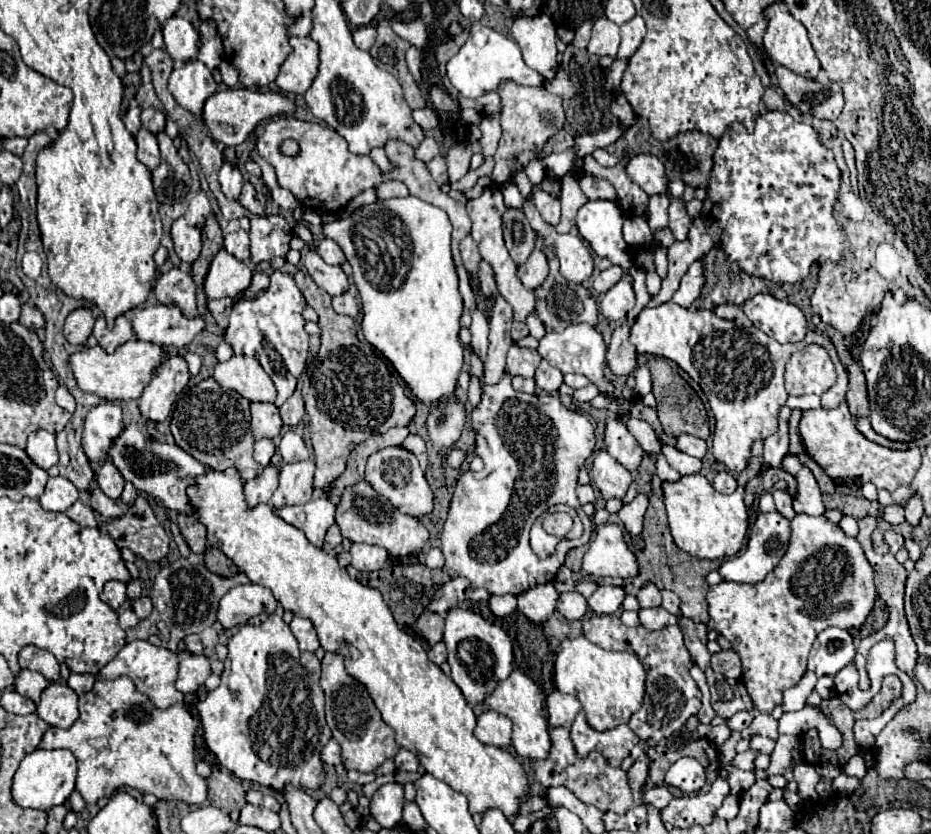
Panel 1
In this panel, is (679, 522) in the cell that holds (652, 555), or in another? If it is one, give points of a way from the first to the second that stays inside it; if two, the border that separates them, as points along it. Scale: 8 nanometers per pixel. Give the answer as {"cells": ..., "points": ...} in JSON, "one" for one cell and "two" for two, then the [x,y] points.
{"cells":"two","points":[[663,482],[664,503],[674,543],[682,551],[694,557],[723,560]]}

